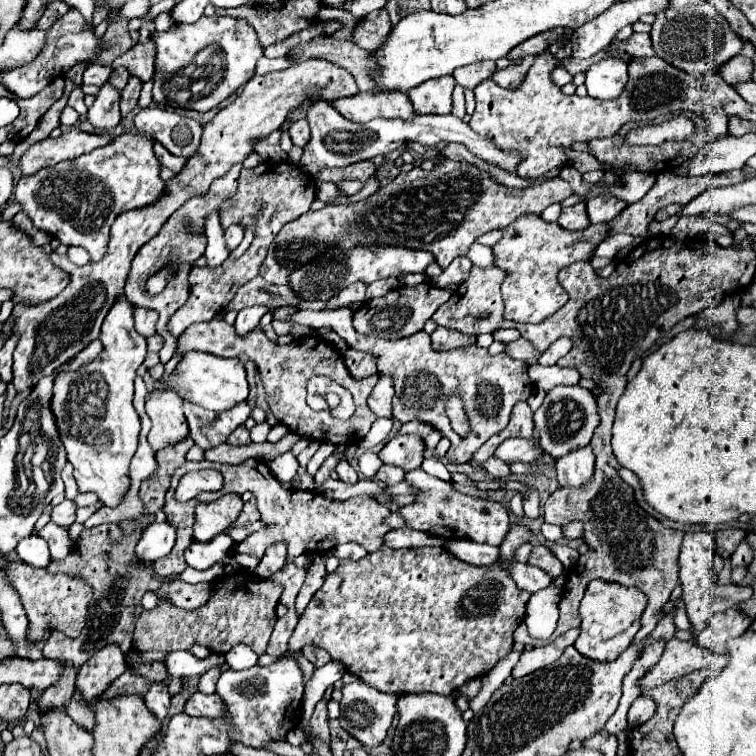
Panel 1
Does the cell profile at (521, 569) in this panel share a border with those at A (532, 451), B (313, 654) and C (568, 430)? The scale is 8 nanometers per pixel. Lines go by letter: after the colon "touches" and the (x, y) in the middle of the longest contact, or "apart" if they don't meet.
A: apart
B: apart
C: apart

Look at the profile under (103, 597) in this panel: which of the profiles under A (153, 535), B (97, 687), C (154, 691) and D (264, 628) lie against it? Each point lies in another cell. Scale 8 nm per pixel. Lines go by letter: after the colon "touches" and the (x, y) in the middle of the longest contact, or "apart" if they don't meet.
A: touches (137, 553)
B: touches (83, 664)
C: apart
D: touches (189, 609)

